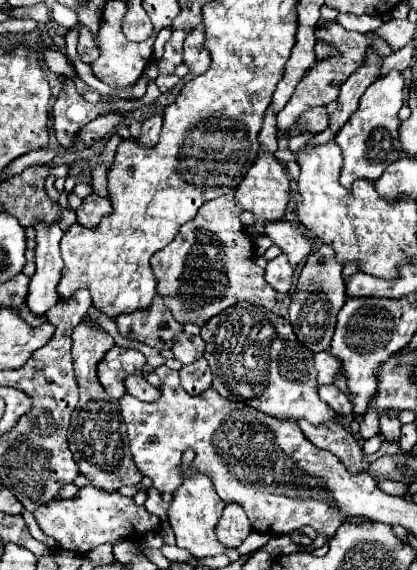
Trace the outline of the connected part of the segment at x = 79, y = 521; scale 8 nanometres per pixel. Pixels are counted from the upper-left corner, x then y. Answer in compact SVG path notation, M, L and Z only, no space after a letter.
M92 484L80 488L74 498L56 500L46 506L40 506L34 512L34 518L40 526L40 530L46 536L56 540L58 548L74 550L76 554L84 554L98 544L112 544L114 546L120 540L142 538L144 534L160 528L160 518L150 514L144 506L134 504L132 498L122 496L118 492L98 490Z

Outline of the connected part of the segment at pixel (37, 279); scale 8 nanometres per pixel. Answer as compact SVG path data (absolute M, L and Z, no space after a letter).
M38 224L36 226L36 274L32 276L30 280L30 290L28 290L28 298L26 298L26 304L30 308L30 312L34 316L44 316L50 306L54 306L58 302L58 292L56 292L56 286L60 282L60 276L62 276L62 256L60 256L60 240L62 240L64 232L58 228L58 224Z

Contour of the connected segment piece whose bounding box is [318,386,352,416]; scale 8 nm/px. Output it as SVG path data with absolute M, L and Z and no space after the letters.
M320 386L320 398L322 400L328 400L330 402L330 406L338 412L338 414L344 414L344 416L348 416L348 414L352 414L352 404L350 404L350 400L346 398L346 394L342 392L342 390L338 390L336 386Z

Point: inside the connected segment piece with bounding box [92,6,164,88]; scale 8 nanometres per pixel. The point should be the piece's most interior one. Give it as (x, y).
(121, 63)

